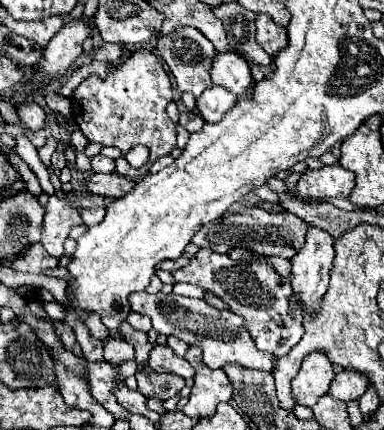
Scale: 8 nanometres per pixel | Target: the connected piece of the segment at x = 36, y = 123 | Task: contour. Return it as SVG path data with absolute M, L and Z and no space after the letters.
M21 104L17 108L17 114L19 114L21 122L25 126L29 126L31 130L39 130L45 126L45 112L37 104Z

